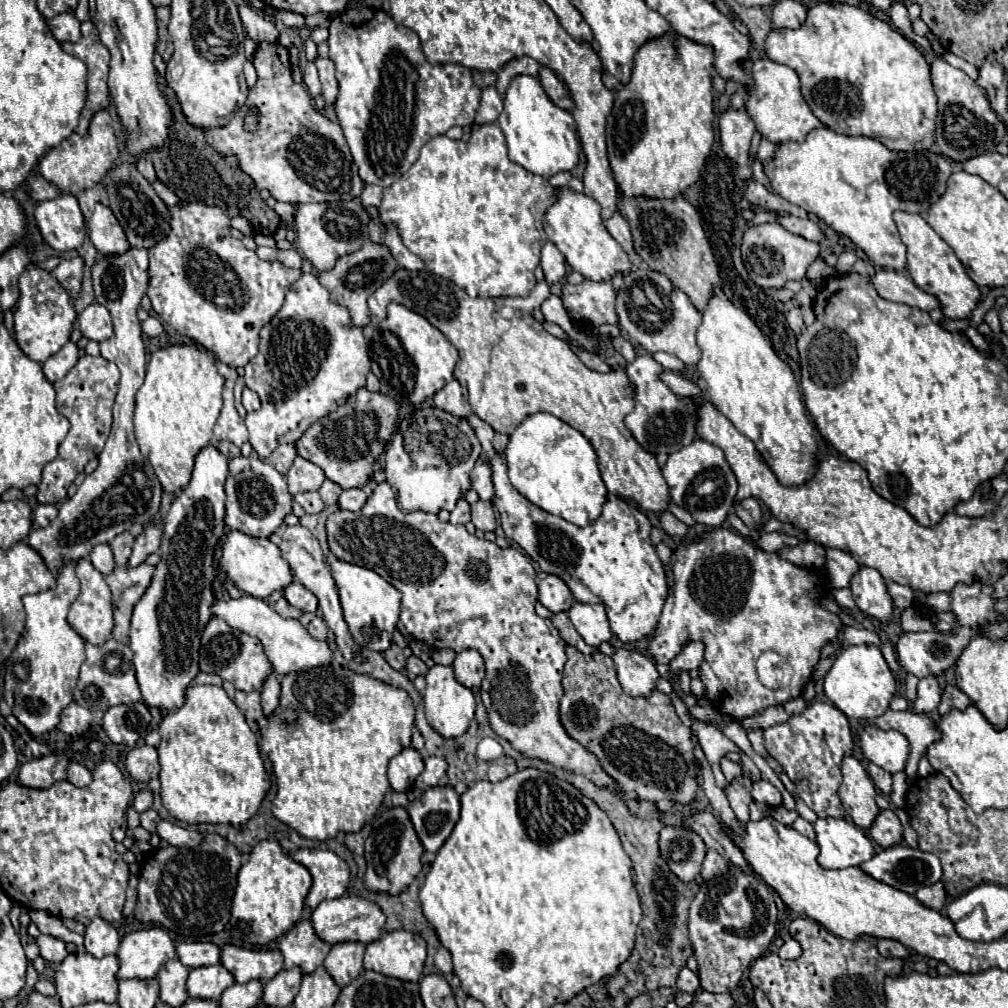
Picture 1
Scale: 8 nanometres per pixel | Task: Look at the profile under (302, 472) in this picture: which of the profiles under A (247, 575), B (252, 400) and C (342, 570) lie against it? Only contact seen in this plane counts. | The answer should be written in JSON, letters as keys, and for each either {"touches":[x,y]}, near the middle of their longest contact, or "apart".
{"A":"apart","B":"apart","C":"apart"}

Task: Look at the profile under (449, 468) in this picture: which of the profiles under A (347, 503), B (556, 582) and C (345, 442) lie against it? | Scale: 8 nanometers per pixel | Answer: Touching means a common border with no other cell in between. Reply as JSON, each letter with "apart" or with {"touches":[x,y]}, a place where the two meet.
{"A":"apart","B":"apart","C":{"touches":[391,434]}}

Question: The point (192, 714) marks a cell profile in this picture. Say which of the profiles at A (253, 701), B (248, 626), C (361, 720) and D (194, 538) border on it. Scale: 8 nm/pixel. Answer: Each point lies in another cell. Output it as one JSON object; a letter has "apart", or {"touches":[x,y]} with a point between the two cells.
{"A":{"touches":[242,713]},"B":"apart","C":{"touches":[259,745]},"D":{"touches":[184,698]}}

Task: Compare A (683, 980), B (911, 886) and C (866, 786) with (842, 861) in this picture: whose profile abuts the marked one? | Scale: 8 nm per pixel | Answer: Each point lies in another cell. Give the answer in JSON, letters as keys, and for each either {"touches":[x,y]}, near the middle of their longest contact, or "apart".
{"A":"apart","B":{"touches":[870,859]},"C":{"touches":[855,824]}}

